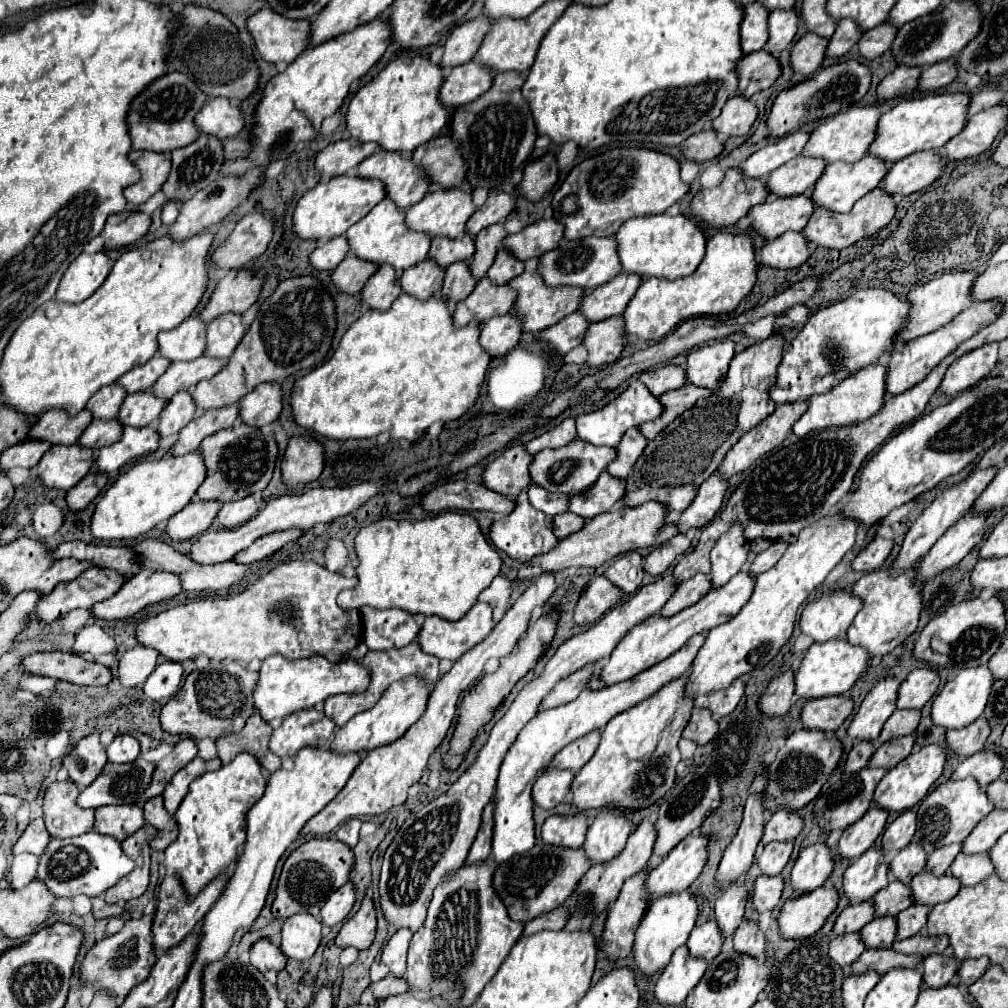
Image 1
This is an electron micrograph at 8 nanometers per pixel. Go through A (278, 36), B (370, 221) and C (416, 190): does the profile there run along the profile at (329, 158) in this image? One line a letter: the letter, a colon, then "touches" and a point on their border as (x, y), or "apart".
A: apart
B: apart
C: touches (365, 158)

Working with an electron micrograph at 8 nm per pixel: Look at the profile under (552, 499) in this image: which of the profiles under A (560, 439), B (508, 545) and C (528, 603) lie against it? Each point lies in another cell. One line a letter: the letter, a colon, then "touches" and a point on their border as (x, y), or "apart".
A: apart
B: touches (535, 507)
C: apart

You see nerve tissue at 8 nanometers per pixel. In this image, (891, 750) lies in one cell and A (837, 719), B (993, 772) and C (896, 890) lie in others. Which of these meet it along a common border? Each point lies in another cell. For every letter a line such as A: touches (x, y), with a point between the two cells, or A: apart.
A: apart
B: apart
C: apart

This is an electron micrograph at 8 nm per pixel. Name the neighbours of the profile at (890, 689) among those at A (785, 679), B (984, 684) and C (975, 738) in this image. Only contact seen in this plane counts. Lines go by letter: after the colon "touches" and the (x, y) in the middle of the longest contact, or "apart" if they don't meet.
A: apart
B: apart
C: apart

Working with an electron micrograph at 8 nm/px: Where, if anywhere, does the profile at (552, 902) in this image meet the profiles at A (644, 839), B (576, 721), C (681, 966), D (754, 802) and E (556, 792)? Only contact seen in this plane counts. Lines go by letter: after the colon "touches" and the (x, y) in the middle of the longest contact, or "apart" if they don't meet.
A: touches (577, 883)
B: touches (518, 854)
C: apart
D: apart
E: apart

